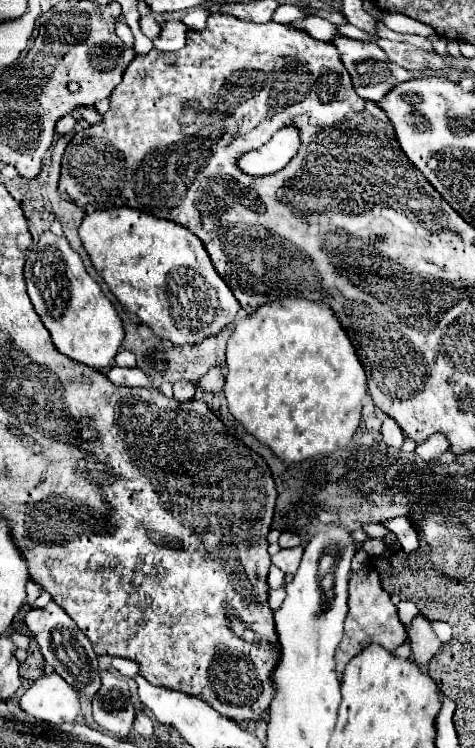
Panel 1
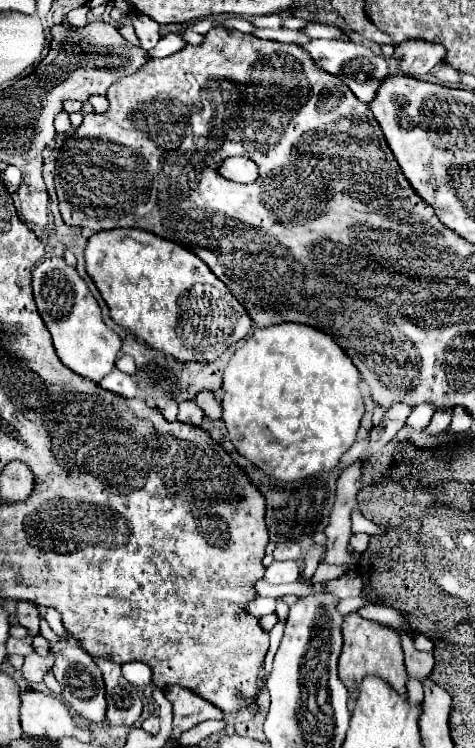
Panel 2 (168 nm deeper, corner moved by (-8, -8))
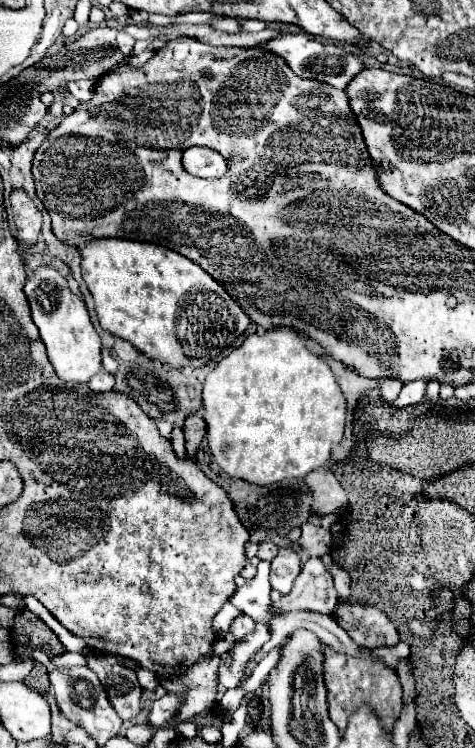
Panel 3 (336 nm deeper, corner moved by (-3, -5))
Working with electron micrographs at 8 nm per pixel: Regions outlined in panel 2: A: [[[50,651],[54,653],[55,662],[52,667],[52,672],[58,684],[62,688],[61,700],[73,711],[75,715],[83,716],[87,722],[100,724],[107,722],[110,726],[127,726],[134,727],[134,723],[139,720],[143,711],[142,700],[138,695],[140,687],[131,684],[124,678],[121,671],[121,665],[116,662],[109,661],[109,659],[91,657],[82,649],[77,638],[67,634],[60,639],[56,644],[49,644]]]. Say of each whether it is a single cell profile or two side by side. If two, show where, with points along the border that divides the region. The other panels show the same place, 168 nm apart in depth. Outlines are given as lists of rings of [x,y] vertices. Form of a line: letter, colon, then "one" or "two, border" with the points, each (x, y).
A: two, border (93, 657), (93, 661), (99, 668), (104, 682), (105, 720)

